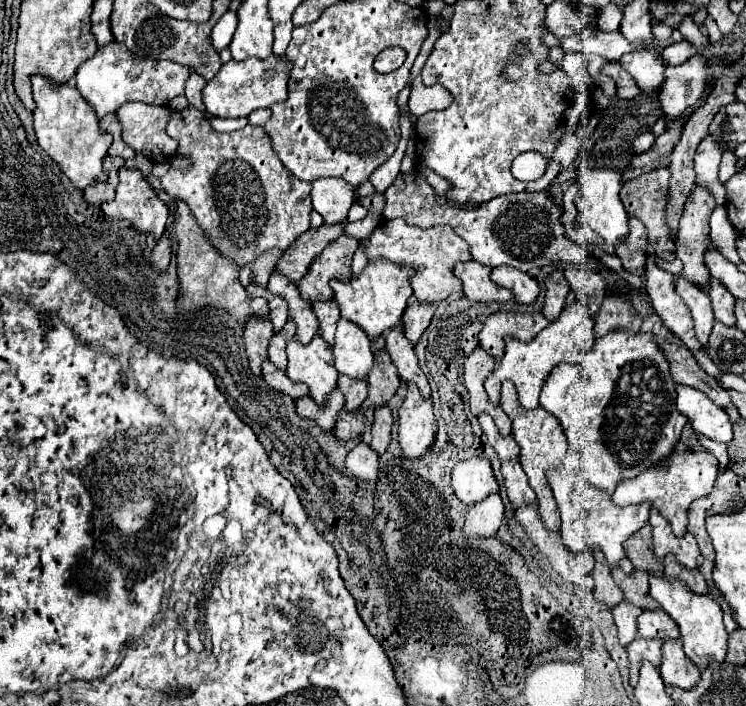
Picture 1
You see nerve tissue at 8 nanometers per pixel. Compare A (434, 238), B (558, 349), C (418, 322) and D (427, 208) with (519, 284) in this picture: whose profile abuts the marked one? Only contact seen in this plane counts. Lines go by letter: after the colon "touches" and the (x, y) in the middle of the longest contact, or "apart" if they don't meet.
A: apart
B: apart
C: apart
D: touches (512, 267)

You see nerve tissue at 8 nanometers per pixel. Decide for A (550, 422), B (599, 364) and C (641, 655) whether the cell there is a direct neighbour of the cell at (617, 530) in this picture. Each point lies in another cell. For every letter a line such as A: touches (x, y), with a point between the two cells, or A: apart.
A: touches (554, 501)
B: touches (598, 488)
C: apart

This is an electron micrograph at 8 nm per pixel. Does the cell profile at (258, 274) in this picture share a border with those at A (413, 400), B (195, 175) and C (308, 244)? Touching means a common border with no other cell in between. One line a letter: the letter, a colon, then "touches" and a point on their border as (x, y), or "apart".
A: apart
B: touches (262, 255)
C: touches (278, 261)

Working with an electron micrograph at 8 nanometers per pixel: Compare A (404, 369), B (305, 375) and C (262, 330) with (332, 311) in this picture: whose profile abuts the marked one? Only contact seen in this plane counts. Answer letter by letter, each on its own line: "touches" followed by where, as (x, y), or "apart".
A: apart
B: touches (323, 340)
C: apart

